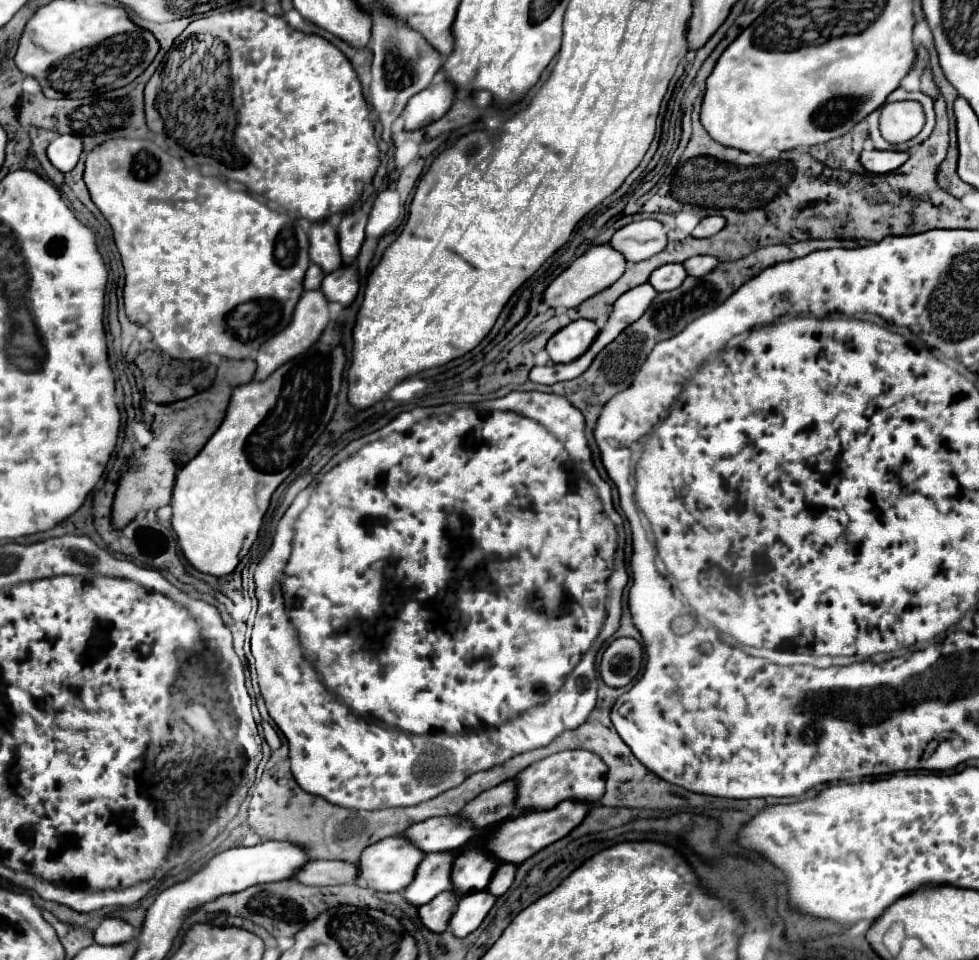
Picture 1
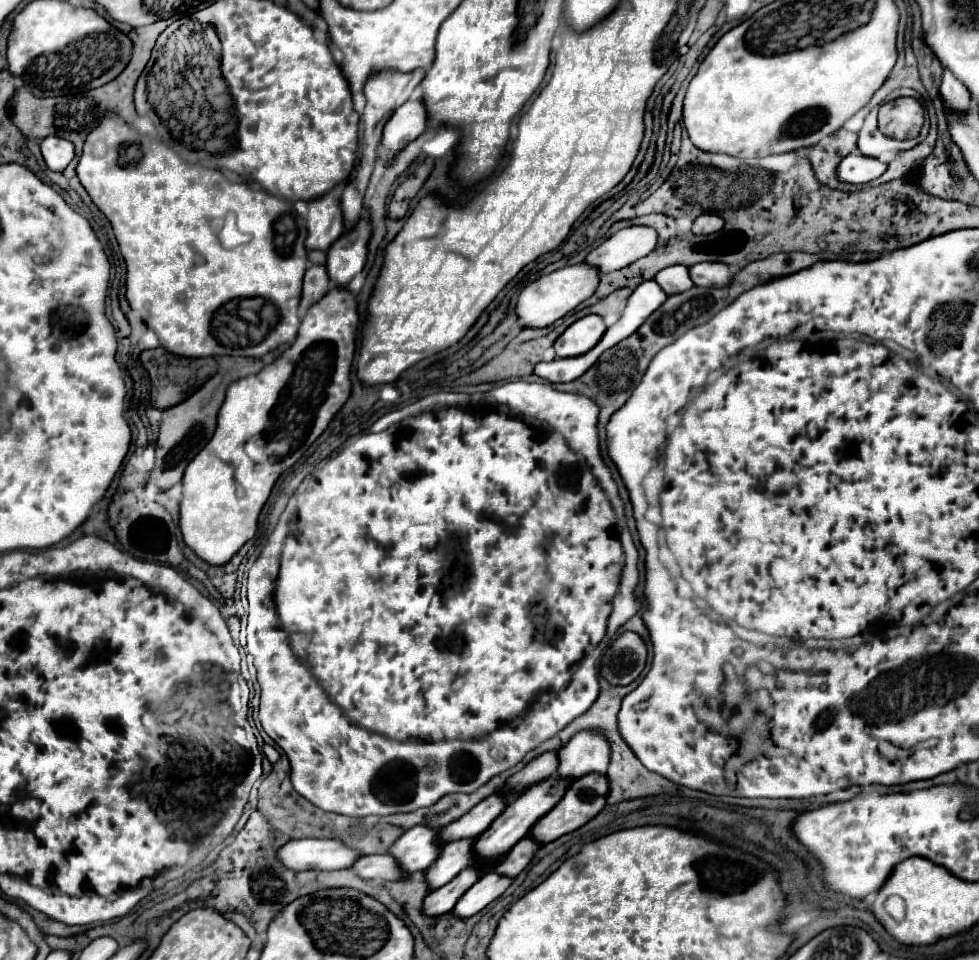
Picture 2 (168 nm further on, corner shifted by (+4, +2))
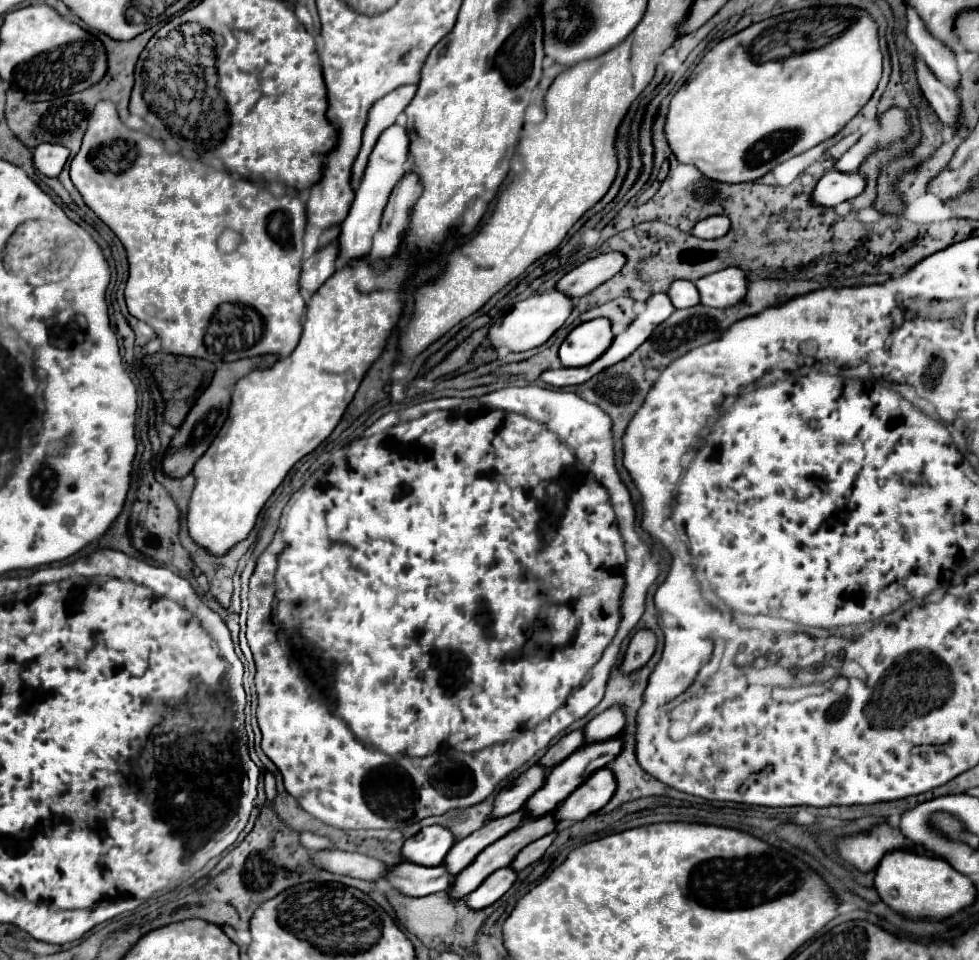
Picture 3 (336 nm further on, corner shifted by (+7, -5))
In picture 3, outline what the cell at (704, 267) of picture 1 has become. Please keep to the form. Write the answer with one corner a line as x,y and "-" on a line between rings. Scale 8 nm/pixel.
728,267
710,273
696,281
702,305
714,309
728,309
744,301
748,291
746,273
740,267

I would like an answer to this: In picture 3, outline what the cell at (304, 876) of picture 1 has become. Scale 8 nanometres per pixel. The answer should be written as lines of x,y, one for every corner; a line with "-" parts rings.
402,861
400,865
390,869
390,877
386,877
386,881
400,893
422,897
450,889
454,877
446,871
444,863
436,867
424,867
418,863

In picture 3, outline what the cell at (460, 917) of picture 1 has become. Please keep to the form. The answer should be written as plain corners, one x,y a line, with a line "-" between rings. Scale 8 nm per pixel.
504,867
504,869
498,869
494,871
492,875
488,875
482,885
472,891
468,895
468,905
472,909
484,909
488,905
492,905
494,901
498,901
516,881
516,871
512,867

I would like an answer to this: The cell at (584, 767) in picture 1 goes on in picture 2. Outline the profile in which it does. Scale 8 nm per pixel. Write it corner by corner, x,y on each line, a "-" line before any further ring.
597,730
575,734
559,750
559,766
555,778
581,778
591,772
607,774
609,742

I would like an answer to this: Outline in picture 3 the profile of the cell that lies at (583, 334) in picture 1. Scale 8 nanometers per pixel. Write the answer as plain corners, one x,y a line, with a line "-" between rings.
610,319
580,323
562,343
560,361
564,367
584,367
596,361
614,341

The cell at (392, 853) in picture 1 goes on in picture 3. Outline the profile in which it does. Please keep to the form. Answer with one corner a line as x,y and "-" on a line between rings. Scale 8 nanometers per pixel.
424,827
410,837
402,847
406,861
418,861
420,865
438,865
454,845
454,835
446,827

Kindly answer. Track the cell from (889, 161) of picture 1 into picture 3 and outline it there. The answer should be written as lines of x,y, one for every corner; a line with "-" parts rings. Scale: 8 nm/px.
828,171
812,191
812,203
820,207
836,207
838,203
852,199
862,193
864,177
860,173
838,173

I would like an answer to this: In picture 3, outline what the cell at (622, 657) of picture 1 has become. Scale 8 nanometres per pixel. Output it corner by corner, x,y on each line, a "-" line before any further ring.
640,629
636,631
636,635
632,637
624,663
620,669
626,669
626,673
632,673
634,669
640,669
642,665
646,665
646,661
652,657
652,653
656,651
656,633
650,629

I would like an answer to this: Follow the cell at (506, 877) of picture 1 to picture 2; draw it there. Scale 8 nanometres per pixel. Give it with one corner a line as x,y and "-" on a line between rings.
527,836
521,842
517,842
513,846
513,850
509,850
509,854
493,870
497,874
501,874
501,876
515,878
531,862
531,858
537,852
537,848
539,848
539,844

